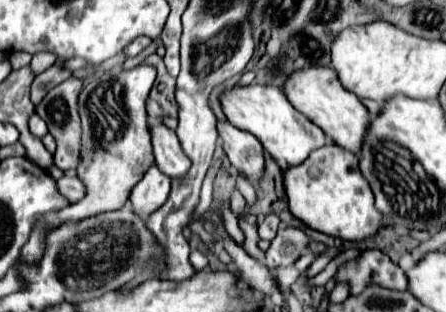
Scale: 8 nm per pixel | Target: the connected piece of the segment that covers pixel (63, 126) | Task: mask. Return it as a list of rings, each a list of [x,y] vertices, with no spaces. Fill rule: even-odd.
[[[78,78],[64,80],[62,84],[58,84],[56,88],[52,88],[52,92],[48,92],[44,96],[44,100],[42,100],[40,106],[36,106],[36,114],[48,124],[48,132],[56,140],[54,164],[60,170],[76,168],[76,164],[80,162],[80,116],[78,116],[78,108],[76,108],[80,90],[82,90],[82,80],[78,80]]]

